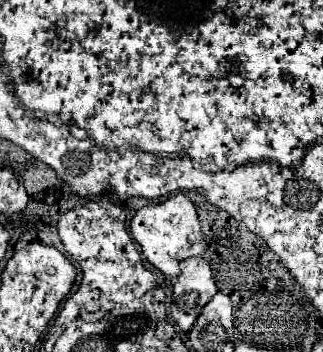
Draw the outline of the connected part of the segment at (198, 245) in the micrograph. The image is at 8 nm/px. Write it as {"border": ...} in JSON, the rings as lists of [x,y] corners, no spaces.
{"border":[[[184,193],[172,195],[162,203],[142,207],[134,215],[134,219],[130,223],[130,231],[132,231],[132,237],[140,243],[144,259],[150,265],[154,265],[158,271],[162,271],[164,275],[170,275],[170,277],[180,275],[178,263],[182,259],[186,259],[190,255],[202,255],[206,249],[206,241],[200,231],[196,207]]]}

